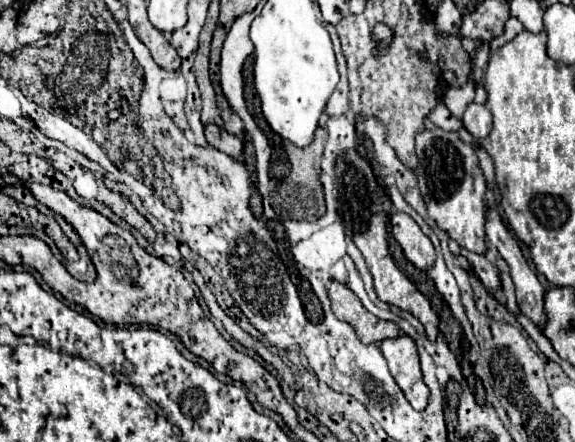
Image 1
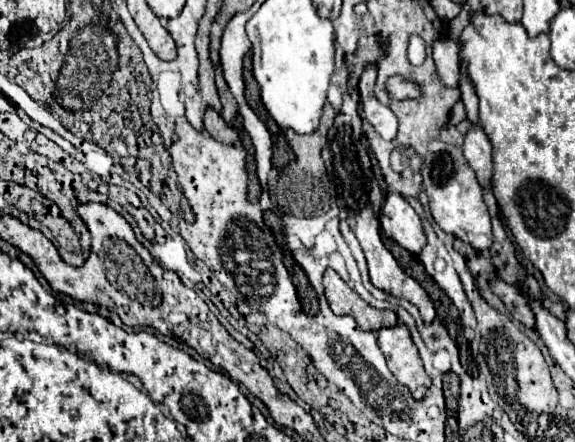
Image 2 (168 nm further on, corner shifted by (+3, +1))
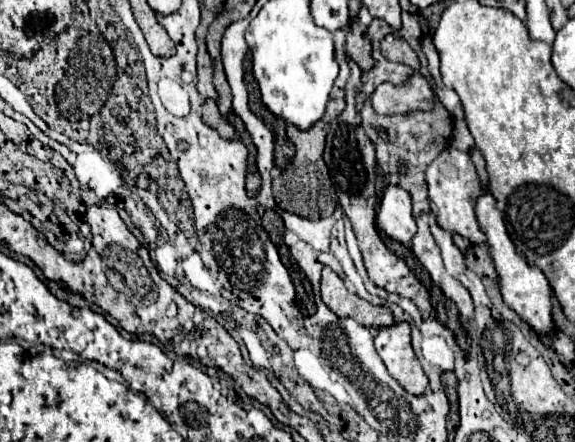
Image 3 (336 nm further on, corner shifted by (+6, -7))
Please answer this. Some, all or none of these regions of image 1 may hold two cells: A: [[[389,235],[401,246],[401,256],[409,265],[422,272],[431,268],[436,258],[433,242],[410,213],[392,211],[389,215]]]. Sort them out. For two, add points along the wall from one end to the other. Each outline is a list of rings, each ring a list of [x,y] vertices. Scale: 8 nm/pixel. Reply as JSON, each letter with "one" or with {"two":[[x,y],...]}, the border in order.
{"A":"one"}

